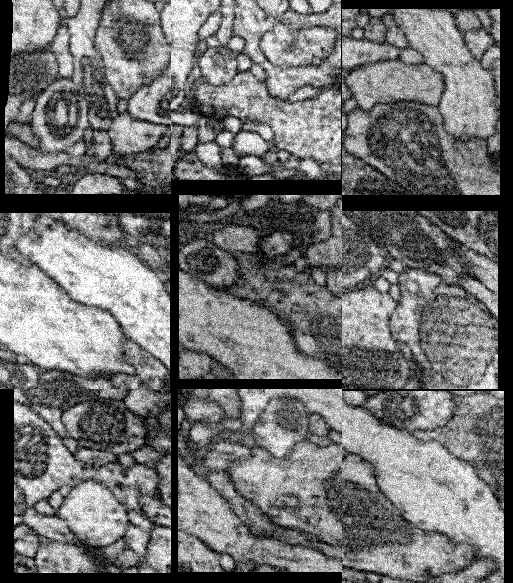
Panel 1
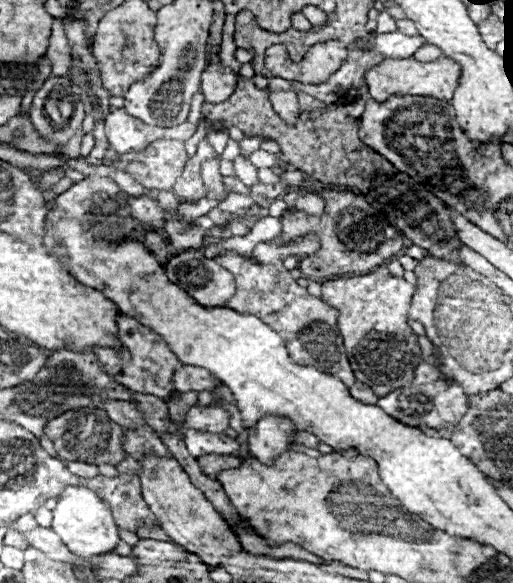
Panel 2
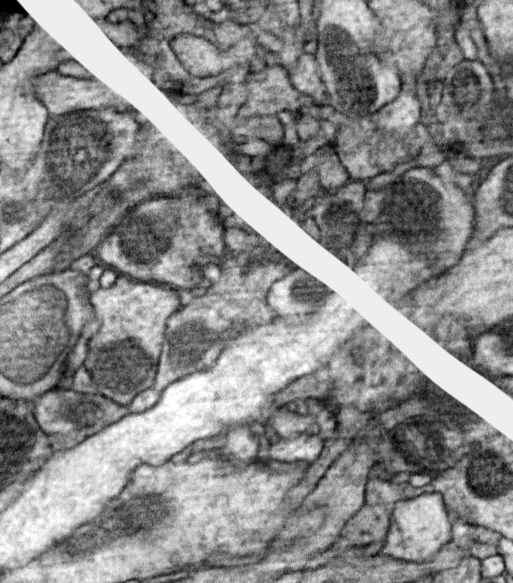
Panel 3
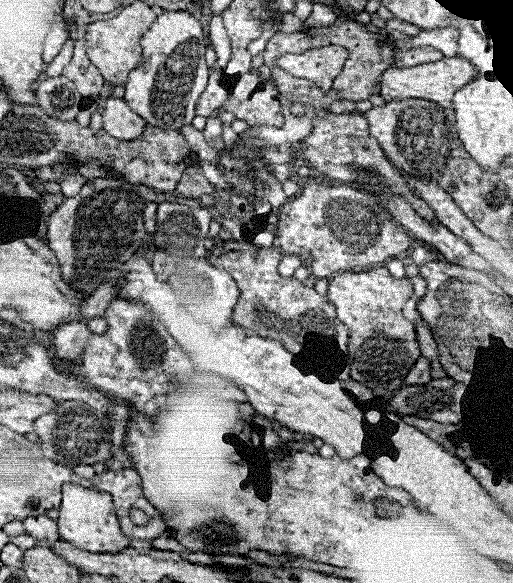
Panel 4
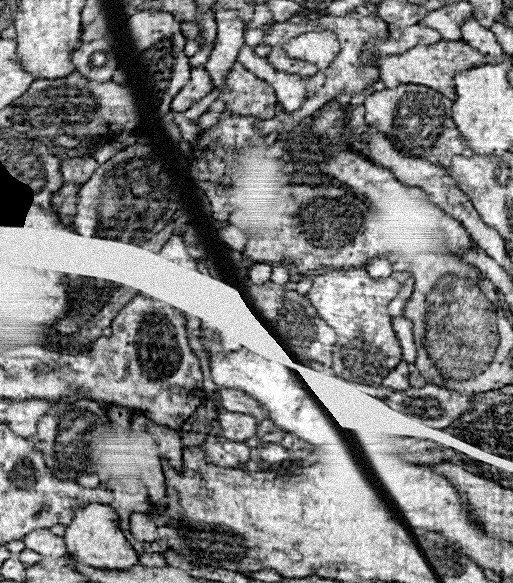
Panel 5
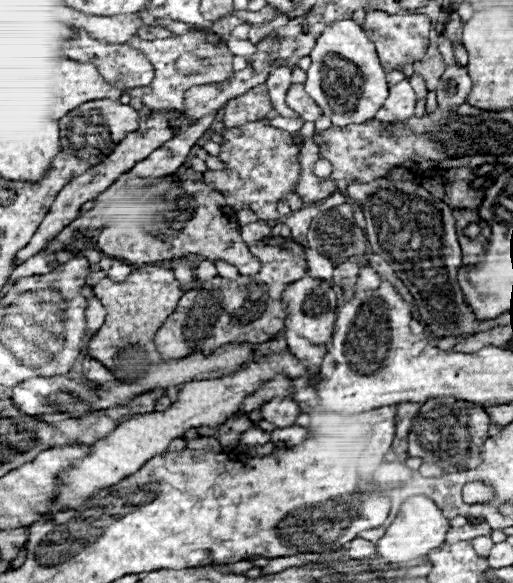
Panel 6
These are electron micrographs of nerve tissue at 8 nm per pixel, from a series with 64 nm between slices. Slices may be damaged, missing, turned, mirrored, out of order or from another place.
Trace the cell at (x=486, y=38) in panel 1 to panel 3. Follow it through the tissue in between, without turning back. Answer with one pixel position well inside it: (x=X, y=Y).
(x=4, y=46)

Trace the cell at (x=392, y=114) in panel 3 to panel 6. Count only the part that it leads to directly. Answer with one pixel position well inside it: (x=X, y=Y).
(x=400, y=104)

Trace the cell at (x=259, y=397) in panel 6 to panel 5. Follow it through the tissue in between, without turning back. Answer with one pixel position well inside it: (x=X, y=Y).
(x=236, y=401)

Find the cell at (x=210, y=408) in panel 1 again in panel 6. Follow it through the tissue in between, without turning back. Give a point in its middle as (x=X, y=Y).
(x=283, y=412)

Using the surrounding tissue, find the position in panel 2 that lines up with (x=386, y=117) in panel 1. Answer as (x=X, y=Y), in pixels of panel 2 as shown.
(x=400, y=109)

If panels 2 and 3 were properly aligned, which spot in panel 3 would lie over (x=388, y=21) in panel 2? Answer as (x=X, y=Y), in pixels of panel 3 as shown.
(x=134, y=11)

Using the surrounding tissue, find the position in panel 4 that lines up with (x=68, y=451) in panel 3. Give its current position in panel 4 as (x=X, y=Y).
(x=434, y=440)

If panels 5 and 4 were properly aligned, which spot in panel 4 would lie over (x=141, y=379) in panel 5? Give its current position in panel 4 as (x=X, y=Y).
(x=131, y=373)

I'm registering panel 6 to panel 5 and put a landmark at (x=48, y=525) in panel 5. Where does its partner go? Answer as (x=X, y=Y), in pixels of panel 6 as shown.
(x=468, y=512)

